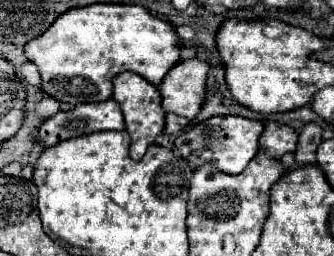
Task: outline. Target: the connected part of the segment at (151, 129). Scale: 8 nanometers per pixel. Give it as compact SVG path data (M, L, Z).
M120 73L114 77L114 99L120 103L124 121L126 121L126 131L132 139L130 145L130 157L134 161L142 159L146 149L154 145L156 137L164 131L164 117L166 113L162 111L162 95L158 95L158 89L150 85L146 79L138 77L136 73Z

